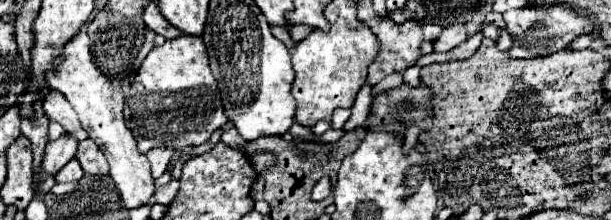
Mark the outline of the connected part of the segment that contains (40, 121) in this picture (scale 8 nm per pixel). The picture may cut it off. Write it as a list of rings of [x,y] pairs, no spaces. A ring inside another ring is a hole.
[[[41,103],[33,105],[35,107],[35,117],[33,119],[21,119],[21,133],[29,137],[31,149],[33,149],[33,167],[35,171],[41,167],[43,161],[43,149],[47,145],[47,115],[41,109]]]

